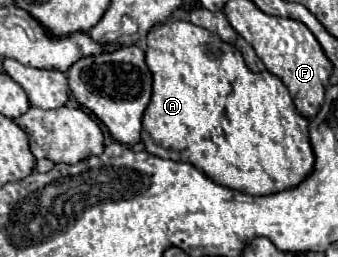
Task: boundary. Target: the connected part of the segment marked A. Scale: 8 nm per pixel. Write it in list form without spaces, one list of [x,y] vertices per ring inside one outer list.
[[[171,20],[153,26],[147,34],[145,62],[153,74],[153,94],[141,128],[141,138],[149,154],[189,162],[201,168],[213,182],[253,196],[293,188],[313,170],[315,158],[309,144],[307,118],[297,114],[285,84],[271,72],[253,74],[233,44],[191,22]]]

